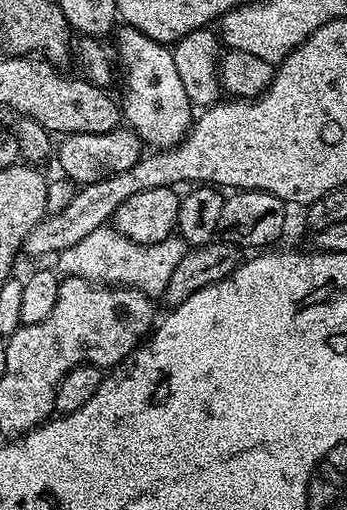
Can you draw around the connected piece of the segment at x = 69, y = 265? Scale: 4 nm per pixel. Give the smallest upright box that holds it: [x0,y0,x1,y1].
[58,227,185,299]

